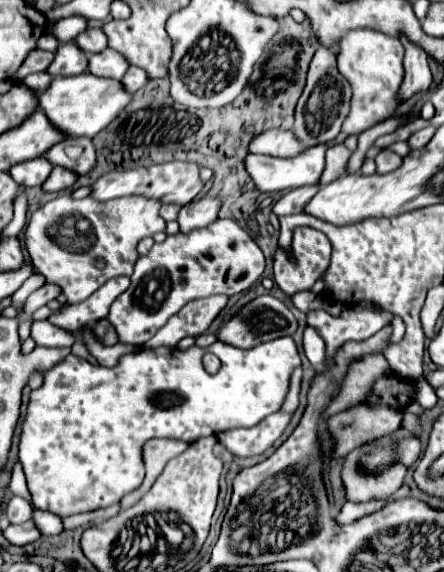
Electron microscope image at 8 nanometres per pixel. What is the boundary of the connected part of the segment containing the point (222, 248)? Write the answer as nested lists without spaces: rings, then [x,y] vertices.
[[[215,220],[211,226],[205,226],[201,230],[191,230],[189,234],[177,232],[173,236],[167,236],[165,242],[153,244],[153,248],[145,256],[139,256],[139,260],[135,262],[135,270],[131,274],[131,286],[121,296],[117,296],[117,300],[111,304],[107,318],[119,334],[119,342],[143,346],[189,300],[207,298],[215,294],[225,294],[225,296],[239,294],[247,290],[253,282],[257,282],[263,270],[265,270],[265,256],[257,246],[255,238],[247,230],[243,230],[235,220]]]

